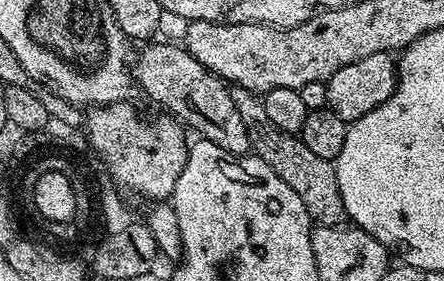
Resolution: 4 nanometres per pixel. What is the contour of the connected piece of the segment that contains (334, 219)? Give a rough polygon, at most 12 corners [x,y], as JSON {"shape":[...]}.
{"shape":[[231,86],[250,151],[300,196],[313,224],[348,216],[337,166],[276,129],[255,92]]}

